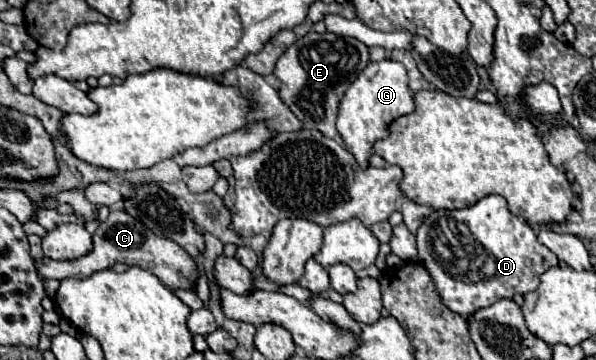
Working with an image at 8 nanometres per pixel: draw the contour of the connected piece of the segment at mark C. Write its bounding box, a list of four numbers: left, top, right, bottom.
[41,211,199,289]

